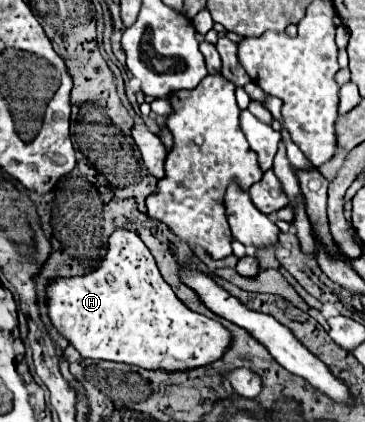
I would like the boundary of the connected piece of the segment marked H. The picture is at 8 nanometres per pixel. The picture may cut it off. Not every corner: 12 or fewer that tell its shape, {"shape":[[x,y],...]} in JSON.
{"shape":[[130,230],[98,270],[48,280],[52,326],[84,358],[148,370],[218,360]]}

